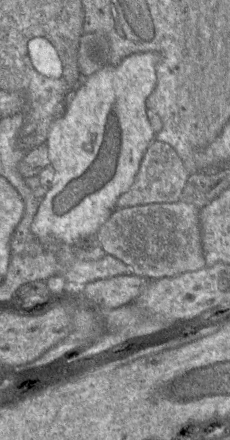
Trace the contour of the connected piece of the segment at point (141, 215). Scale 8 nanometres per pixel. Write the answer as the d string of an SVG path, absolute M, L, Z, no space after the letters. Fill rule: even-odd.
M180 200L172 203L151 203L146 205L115 209L111 216L107 219L107 221L98 229L96 233L96 238L106 254L110 254L111 256L114 256L124 262L132 269L132 273L134 275L145 277L147 279L172 277L184 272L197 271L206 266L201 241L200 209L193 204L186 203Z

